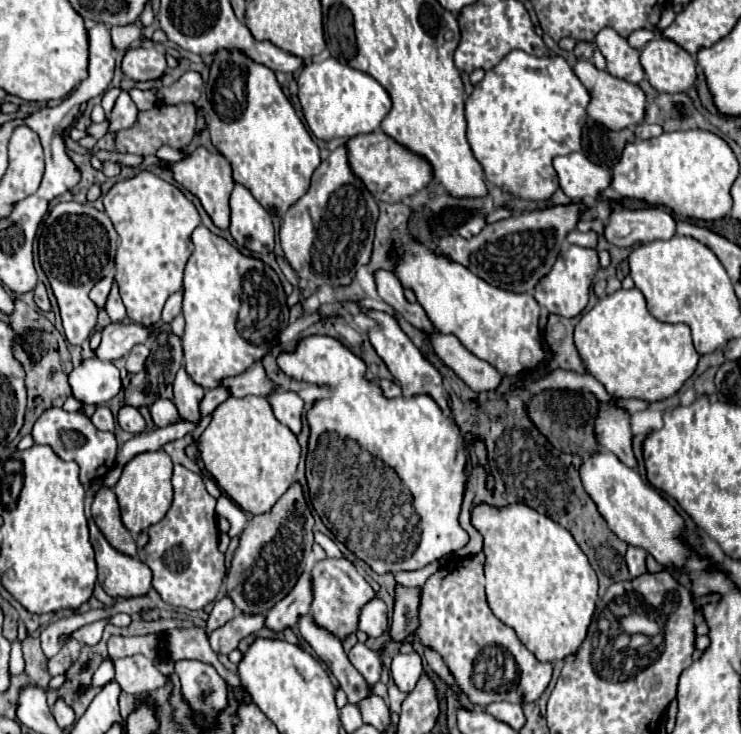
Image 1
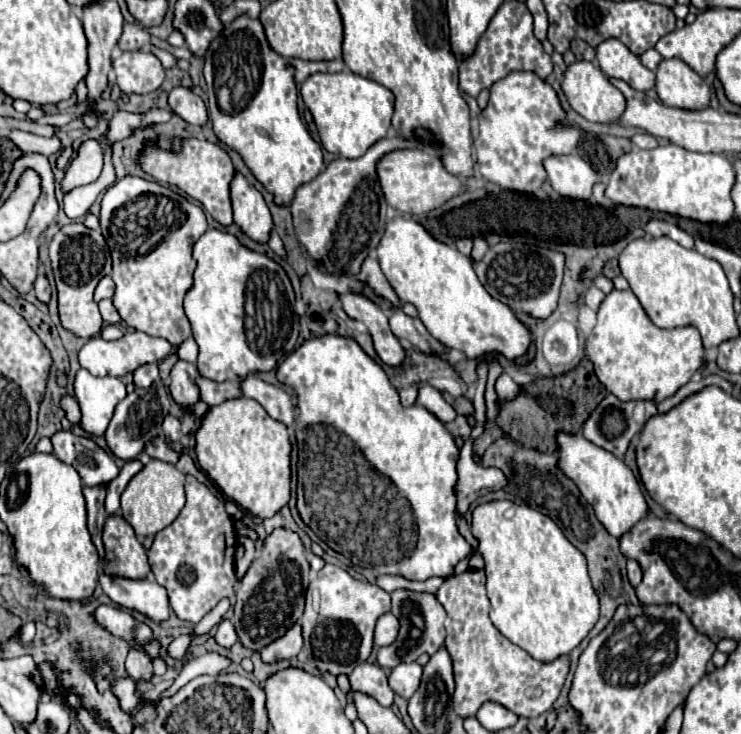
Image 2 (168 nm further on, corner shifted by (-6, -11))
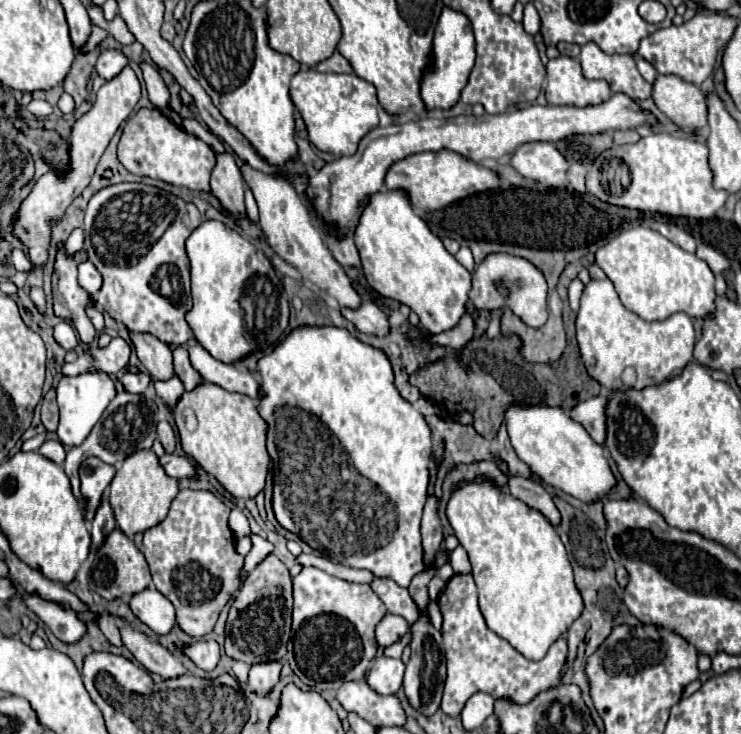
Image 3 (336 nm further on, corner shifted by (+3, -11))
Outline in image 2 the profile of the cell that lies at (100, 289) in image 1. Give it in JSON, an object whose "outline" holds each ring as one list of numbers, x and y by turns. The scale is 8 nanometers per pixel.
{"outline":[[105,276,105,278,99,282,97,290,95,290,95,302,101,302,101,300,105,300,105,298,111,298,113,294,115,294,115,284,113,284,113,280,111,280,109,276]]}

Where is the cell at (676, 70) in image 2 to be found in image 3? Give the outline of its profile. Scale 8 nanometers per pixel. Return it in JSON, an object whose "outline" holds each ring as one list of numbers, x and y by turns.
{"outline":[[658,76,654,82,652,100,678,128,702,130,706,126,706,96,698,86,688,84,678,76]]}

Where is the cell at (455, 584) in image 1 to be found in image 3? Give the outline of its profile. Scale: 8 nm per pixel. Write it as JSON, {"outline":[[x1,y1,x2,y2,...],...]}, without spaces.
{"outline":[[454,574,438,598,442,610,442,638,446,648,448,676,442,692,442,710,448,716,458,716,466,700,476,692,486,692,494,698,512,698,518,704,530,702,538,692,560,684,560,670,566,662,566,638,560,636,546,656,538,662,524,658,504,638,492,632,478,608,478,592,472,574]]}

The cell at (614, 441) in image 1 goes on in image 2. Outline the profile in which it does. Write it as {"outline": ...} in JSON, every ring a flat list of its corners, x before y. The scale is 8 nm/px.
{"outline":[[607,394,603,398,603,402,593,410,593,414,589,416,589,420,583,426,583,436,593,442,595,446,611,452,613,456,617,456,619,460,625,458,625,452,633,440,635,434,639,434,643,430,643,424,647,424,647,420,657,412,653,402,647,400,633,400,633,402,621,402,617,396]]}

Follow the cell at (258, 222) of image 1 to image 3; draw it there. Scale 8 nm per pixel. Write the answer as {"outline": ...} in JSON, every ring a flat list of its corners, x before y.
{"outline":[[216,152,216,166,210,176,212,194,234,216,246,216,244,210,244,180,232,152]]}

